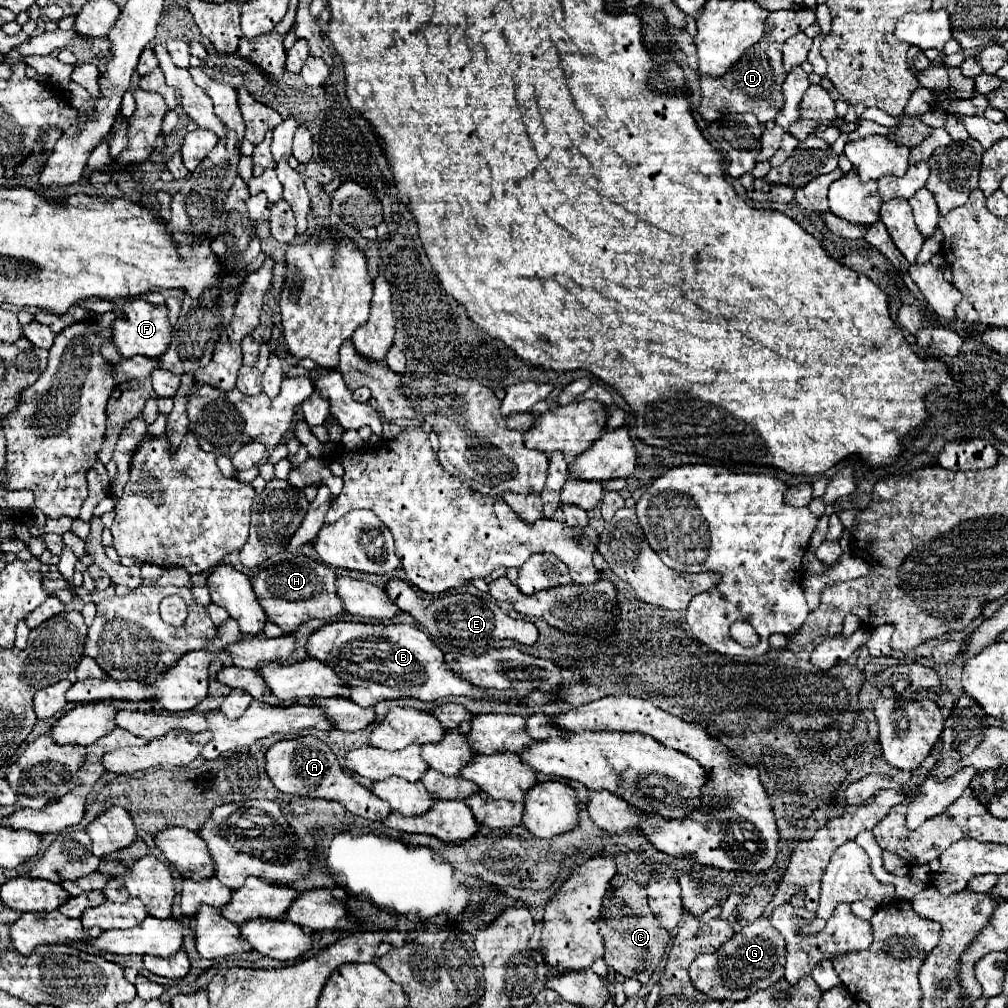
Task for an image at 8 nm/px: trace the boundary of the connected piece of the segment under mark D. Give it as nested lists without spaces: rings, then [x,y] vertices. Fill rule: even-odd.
[[[807,7],[801,9],[783,9],[769,13],[765,21],[765,35],[759,43],[755,43],[751,49],[747,49],[741,59],[719,79],[713,77],[701,77],[701,103],[699,113],[705,121],[715,121],[723,113],[753,113],[761,123],[773,121],[777,113],[781,111],[781,105],[785,103],[781,85],[785,81],[787,71],[781,63],[781,47],[783,43],[815,23],[815,13]]]

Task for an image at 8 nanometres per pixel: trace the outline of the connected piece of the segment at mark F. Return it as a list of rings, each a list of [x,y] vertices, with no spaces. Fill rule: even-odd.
[[[143,297],[127,301],[121,307],[117,319],[113,321],[113,343],[119,347],[119,351],[125,359],[131,359],[135,355],[145,355],[145,357],[163,355],[169,347],[171,333],[173,333],[173,329],[171,329],[171,321],[169,321],[169,307],[151,305]]]

